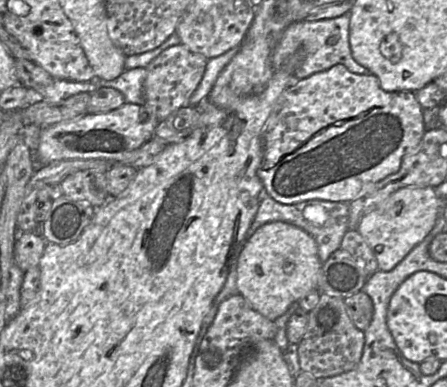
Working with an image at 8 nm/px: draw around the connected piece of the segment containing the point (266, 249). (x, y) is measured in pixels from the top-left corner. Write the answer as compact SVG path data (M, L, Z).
M269 222L254 232L238 254L236 270L238 292L255 311L274 321L283 315L292 303L298 302L310 291L319 289L322 265L317 243L309 233L290 223Z

